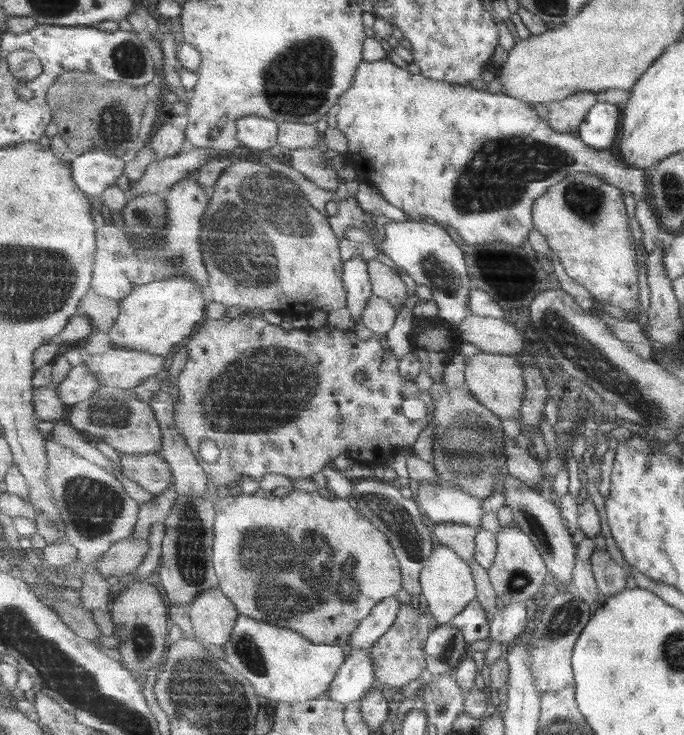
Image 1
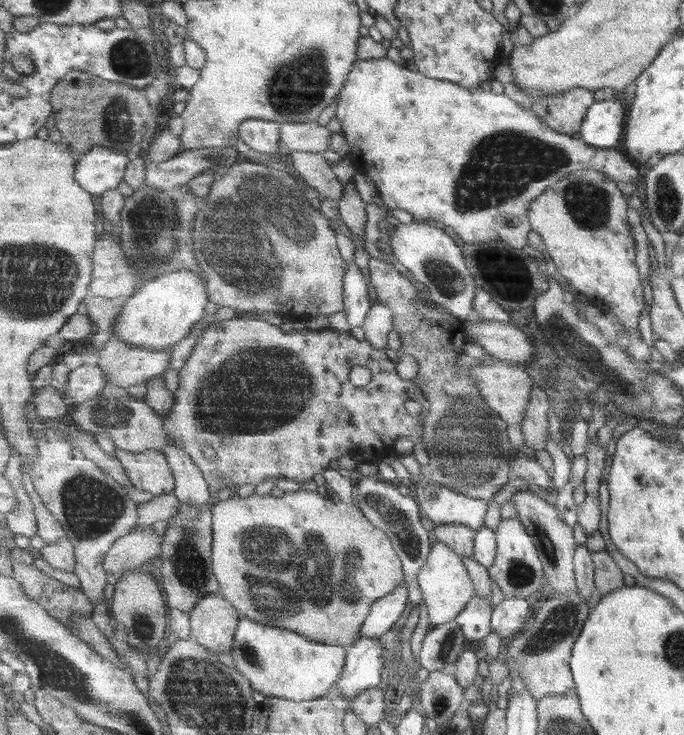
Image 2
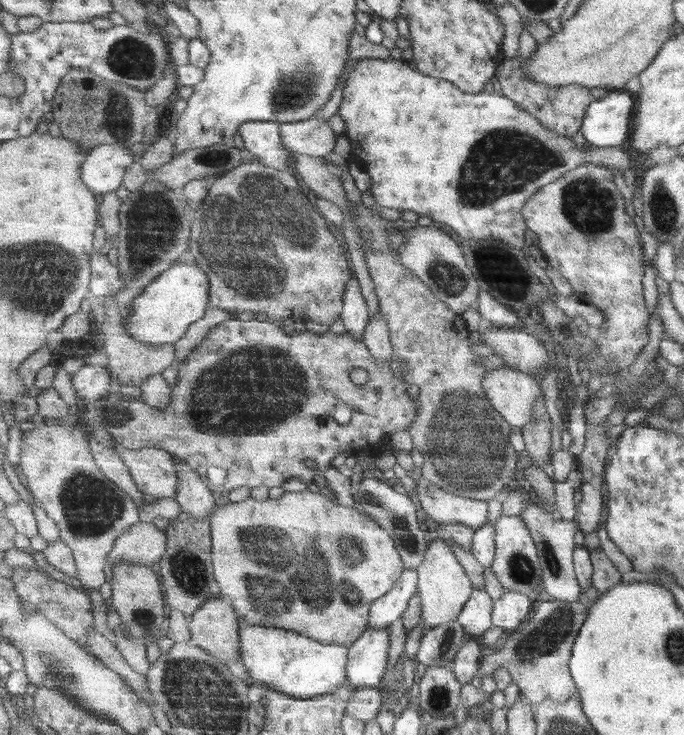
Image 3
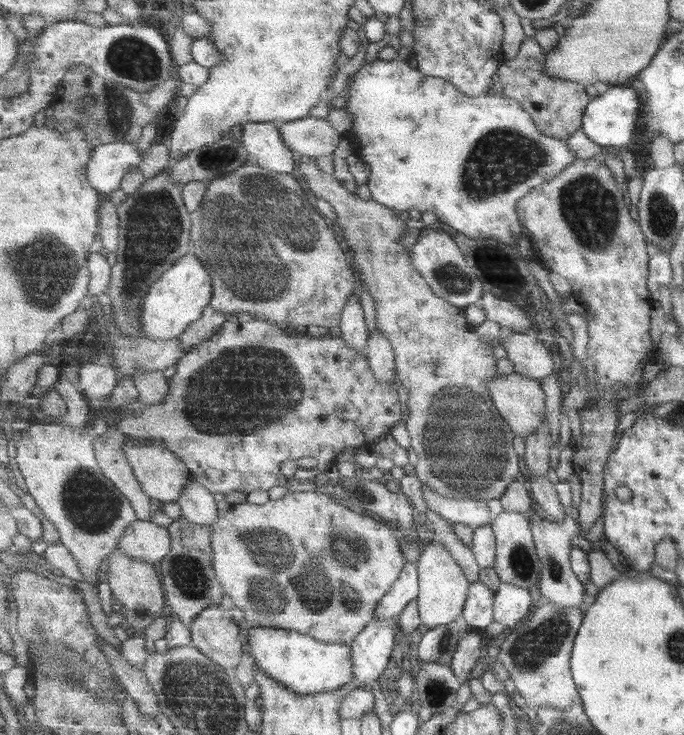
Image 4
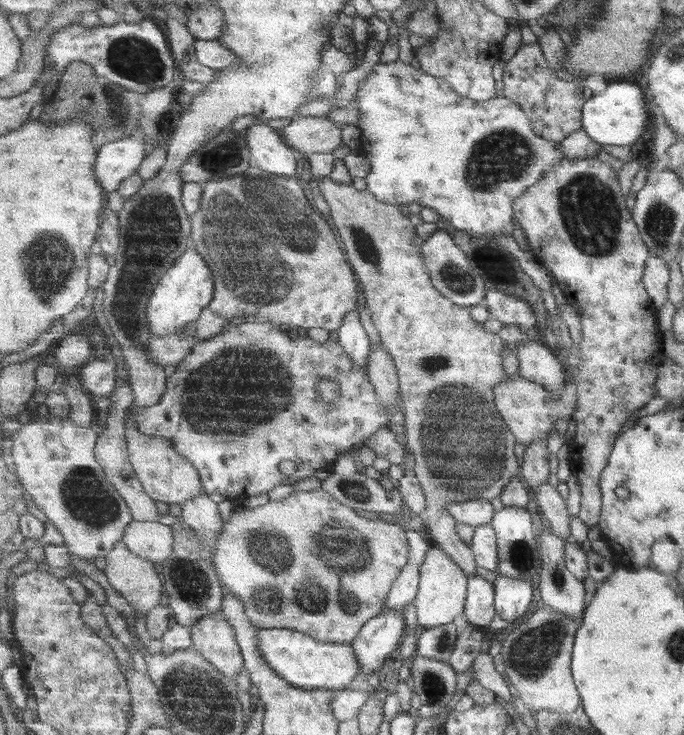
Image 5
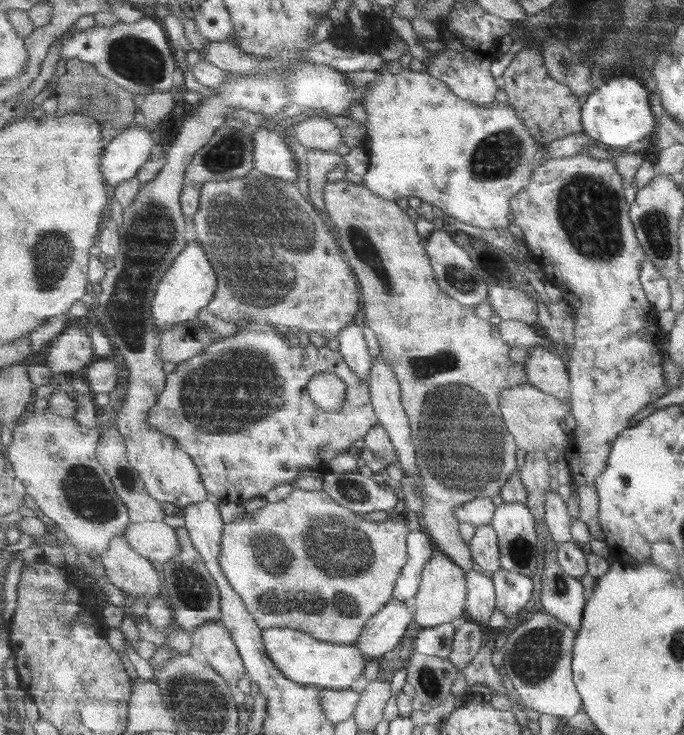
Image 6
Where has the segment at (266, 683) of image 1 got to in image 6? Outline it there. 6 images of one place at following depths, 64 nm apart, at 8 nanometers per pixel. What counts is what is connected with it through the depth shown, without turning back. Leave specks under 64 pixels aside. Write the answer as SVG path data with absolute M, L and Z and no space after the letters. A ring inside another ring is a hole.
M268 628L263 632L268 655L289 680L331 689L350 689L365 670L367 661L356 645L333 644L292 628Z

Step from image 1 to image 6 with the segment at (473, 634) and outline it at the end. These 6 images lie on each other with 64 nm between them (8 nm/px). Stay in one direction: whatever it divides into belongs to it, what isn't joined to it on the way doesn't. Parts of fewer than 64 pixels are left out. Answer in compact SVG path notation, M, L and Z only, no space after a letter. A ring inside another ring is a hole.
M471 570L466 573L468 580L468 603L466 604L465 615L475 622L487 624L489 618L493 616L496 608L496 587L490 574L485 572L475 572Z

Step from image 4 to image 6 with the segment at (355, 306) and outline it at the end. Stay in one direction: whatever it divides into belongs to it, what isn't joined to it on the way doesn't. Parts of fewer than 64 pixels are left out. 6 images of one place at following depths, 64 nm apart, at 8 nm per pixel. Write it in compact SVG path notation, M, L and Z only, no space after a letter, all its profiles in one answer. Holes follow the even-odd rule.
M356 322L350 324L340 332L338 340L339 350L353 372L356 372L360 379L368 384L374 356L369 350L363 329Z

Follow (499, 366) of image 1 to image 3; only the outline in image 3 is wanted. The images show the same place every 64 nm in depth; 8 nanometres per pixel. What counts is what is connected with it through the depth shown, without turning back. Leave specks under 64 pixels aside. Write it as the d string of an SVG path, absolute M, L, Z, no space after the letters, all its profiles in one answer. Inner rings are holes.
M509 365L486 372L482 384L492 405L501 413L512 427L523 432L532 423L536 400L543 394L541 386L529 373L521 372Z

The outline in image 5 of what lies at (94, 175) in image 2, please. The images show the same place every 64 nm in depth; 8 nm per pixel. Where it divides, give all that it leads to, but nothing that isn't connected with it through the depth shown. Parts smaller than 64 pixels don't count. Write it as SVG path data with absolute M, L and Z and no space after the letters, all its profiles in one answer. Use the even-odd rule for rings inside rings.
M139 133L100 145L94 167L105 192L117 191L122 180L137 173L152 147Z

